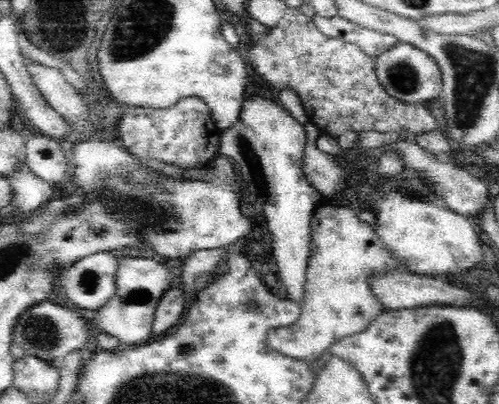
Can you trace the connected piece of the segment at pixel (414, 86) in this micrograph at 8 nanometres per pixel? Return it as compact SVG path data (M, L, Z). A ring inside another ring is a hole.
M398 42L374 59L375 73L384 89L392 97L405 102L421 104L442 96L443 74L438 63L428 53L410 45L410 43Z

